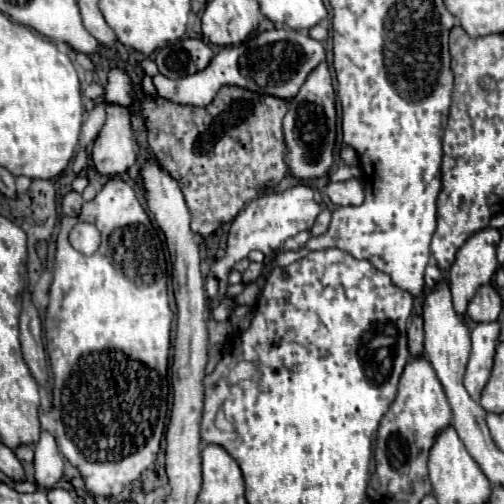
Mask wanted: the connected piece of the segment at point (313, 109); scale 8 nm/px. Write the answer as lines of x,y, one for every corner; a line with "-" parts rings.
322,60
314,72
306,78
300,92
292,98
290,108
284,116
284,140
288,148
286,164
290,174
298,180
310,180
326,176
334,162
334,142
336,142
336,108
334,108
334,88
328,64

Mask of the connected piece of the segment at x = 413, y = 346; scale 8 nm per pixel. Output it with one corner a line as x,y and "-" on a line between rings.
414,314
414,316
412,316
412,322
410,322
410,326
408,326
408,348
410,348
410,354
412,354
412,356
422,354
422,350
424,350
422,340
424,340
422,316

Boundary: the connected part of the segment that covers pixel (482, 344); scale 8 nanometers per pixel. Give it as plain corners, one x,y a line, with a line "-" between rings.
498,322
474,324
474,328
470,332
472,352
470,352
470,360
466,366
464,388
468,390
472,400
480,400
482,390
490,378
492,360
494,360
494,352
496,352
496,344
498,344
498,334
500,334

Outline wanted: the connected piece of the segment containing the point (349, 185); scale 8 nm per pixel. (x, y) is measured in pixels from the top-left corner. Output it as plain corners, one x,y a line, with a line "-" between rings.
350,178
344,182
328,183
320,191
316,191
314,196
319,199
319,194
326,194
336,206
350,206
350,204
362,204
364,200
364,190
362,182
358,178

